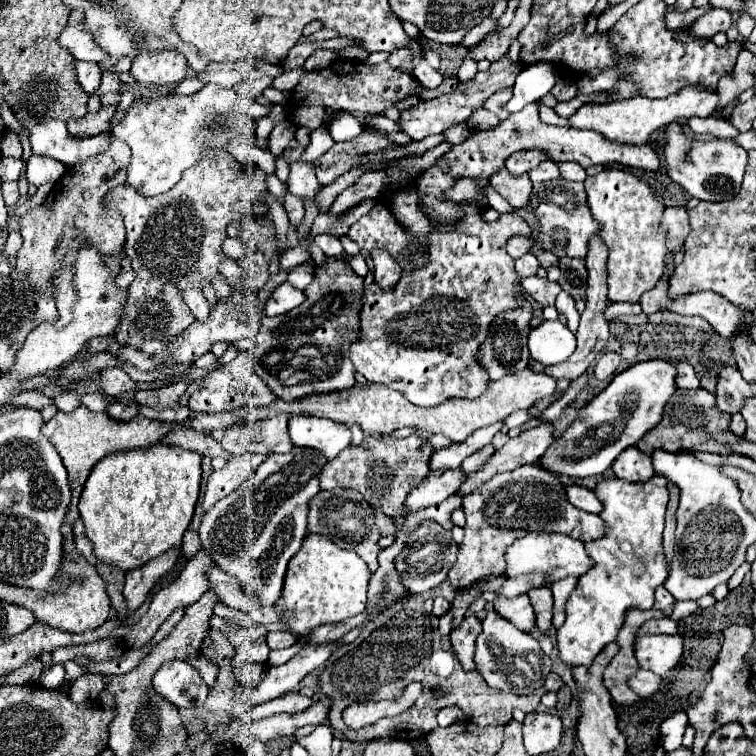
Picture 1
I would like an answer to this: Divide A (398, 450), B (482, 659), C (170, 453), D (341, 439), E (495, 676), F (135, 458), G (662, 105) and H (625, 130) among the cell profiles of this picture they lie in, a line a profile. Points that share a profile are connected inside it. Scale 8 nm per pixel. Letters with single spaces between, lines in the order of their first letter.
A
B E
C F
D
G H

